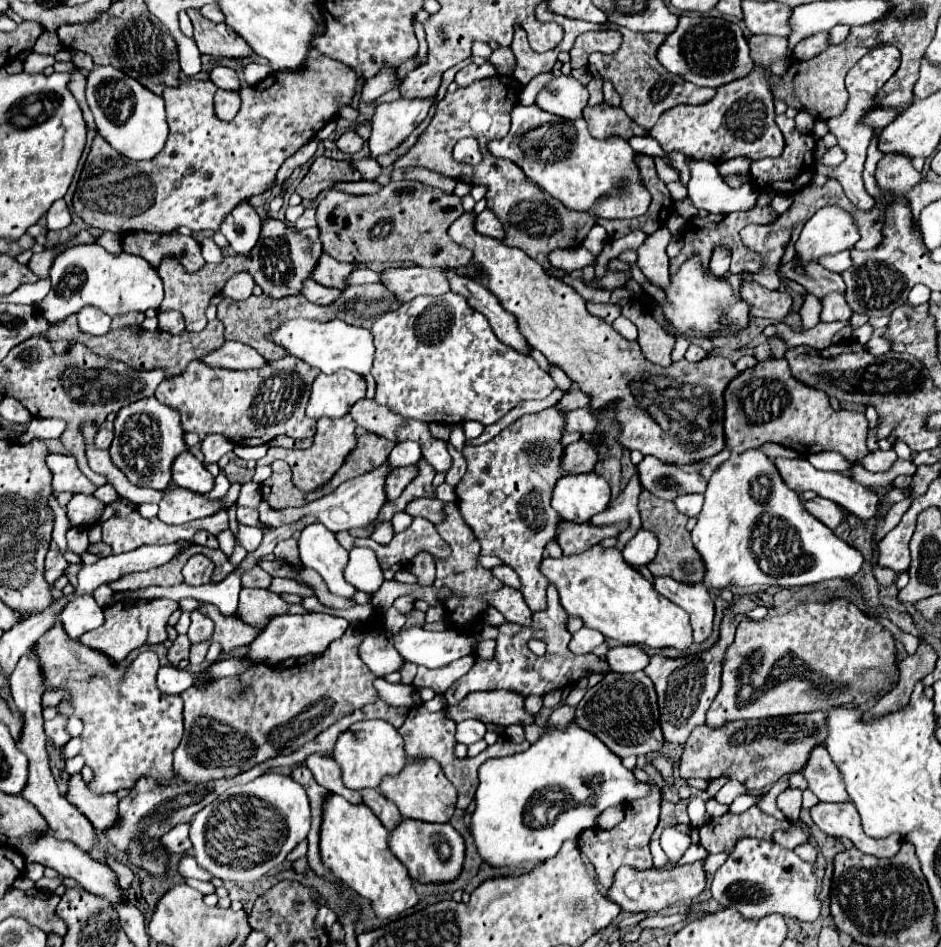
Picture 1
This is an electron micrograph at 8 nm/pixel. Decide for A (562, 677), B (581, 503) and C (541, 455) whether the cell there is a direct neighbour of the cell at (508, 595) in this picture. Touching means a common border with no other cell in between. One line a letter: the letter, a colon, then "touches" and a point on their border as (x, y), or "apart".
A: touches (520, 624)
B: apart
C: touches (525, 601)

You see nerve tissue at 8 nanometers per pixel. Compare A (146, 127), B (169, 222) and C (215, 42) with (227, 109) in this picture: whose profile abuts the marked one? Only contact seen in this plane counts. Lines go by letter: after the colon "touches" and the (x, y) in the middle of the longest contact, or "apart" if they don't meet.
A: apart
B: touches (214, 107)
C: apart

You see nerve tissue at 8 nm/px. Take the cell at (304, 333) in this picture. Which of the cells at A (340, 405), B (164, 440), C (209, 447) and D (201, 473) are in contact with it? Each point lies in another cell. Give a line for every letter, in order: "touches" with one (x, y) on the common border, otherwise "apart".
A: touches (340, 369)
B: apart
C: apart
D: apart

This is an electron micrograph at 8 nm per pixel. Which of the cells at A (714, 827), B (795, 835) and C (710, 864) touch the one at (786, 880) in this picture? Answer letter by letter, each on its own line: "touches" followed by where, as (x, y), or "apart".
A: touches (751, 837)
B: touches (782, 846)
C: touches (721, 864)

